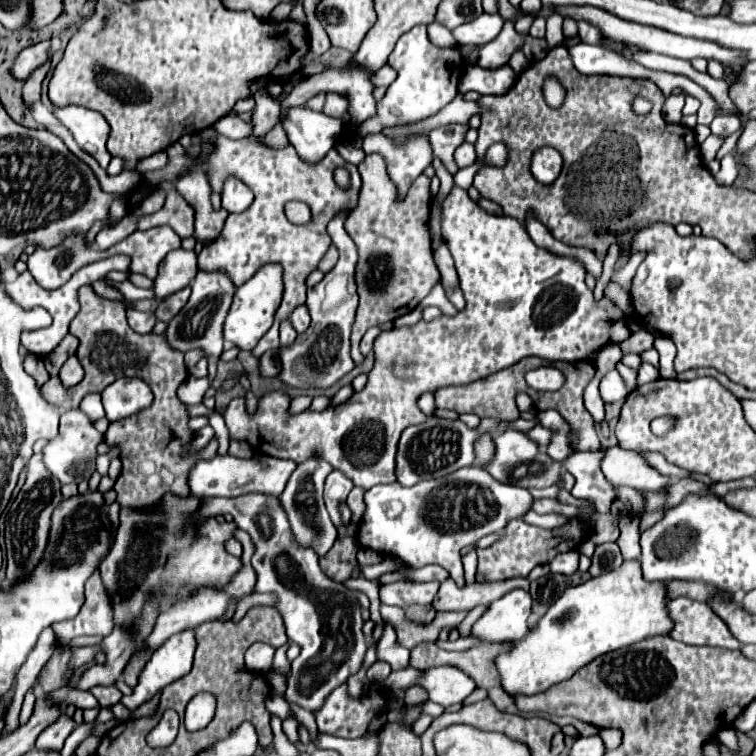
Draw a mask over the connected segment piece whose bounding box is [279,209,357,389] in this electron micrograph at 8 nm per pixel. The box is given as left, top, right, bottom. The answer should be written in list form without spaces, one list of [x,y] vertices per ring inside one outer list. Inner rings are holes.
[[[349,209],[339,211],[327,225],[327,233],[333,245],[339,249],[337,265],[323,277],[321,283],[307,289],[307,309],[311,315],[311,325],[305,333],[297,335],[295,343],[287,349],[281,349],[281,381],[299,389],[327,389],[349,373],[355,363],[351,359],[351,325],[357,309],[357,285],[355,285],[355,265],[357,265],[357,247],[343,223],[349,215]]]

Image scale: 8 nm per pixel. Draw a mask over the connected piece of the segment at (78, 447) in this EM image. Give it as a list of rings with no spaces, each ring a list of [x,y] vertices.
[[[71,409],[61,415],[59,433],[43,451],[43,461],[47,469],[61,481],[61,483],[81,483],[95,473],[95,459],[97,459],[97,445],[103,441],[103,433],[95,429],[89,417],[81,409]]]

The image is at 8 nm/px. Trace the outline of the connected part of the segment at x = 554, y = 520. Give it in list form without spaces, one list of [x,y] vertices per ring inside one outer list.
[[[551,515],[551,517],[541,517],[539,523],[533,523],[533,525],[545,527],[545,529],[557,529],[557,527],[563,527],[565,523],[567,523],[565,515]]]

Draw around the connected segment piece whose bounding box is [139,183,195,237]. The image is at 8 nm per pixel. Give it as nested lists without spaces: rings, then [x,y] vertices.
[[[163,183],[161,189],[169,191],[163,209],[159,213],[141,217],[139,229],[149,229],[149,227],[157,227],[157,225],[169,225],[179,237],[191,237],[193,235],[193,215],[195,215],[195,211],[175,191],[175,187],[171,183]]]

